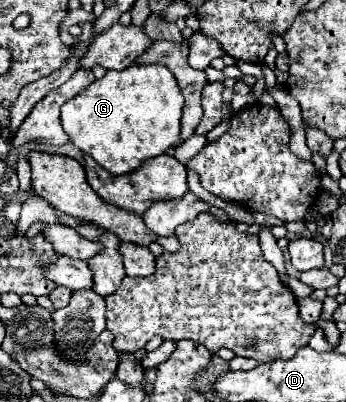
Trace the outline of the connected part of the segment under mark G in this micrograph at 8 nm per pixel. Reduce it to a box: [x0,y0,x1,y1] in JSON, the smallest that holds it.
[62,64,184,174]

